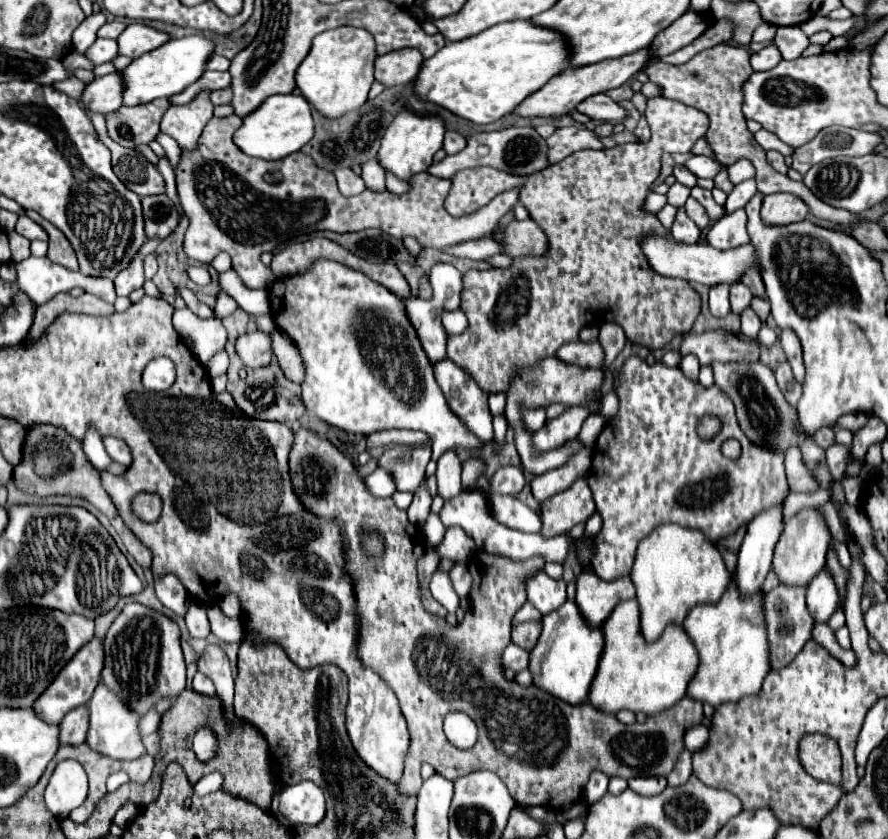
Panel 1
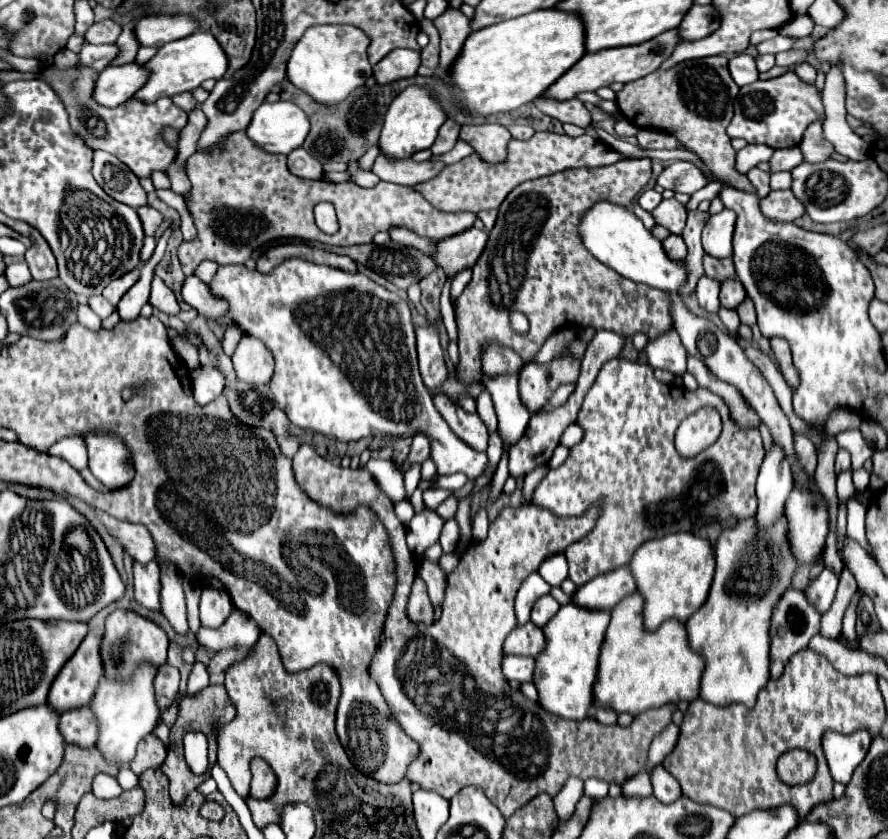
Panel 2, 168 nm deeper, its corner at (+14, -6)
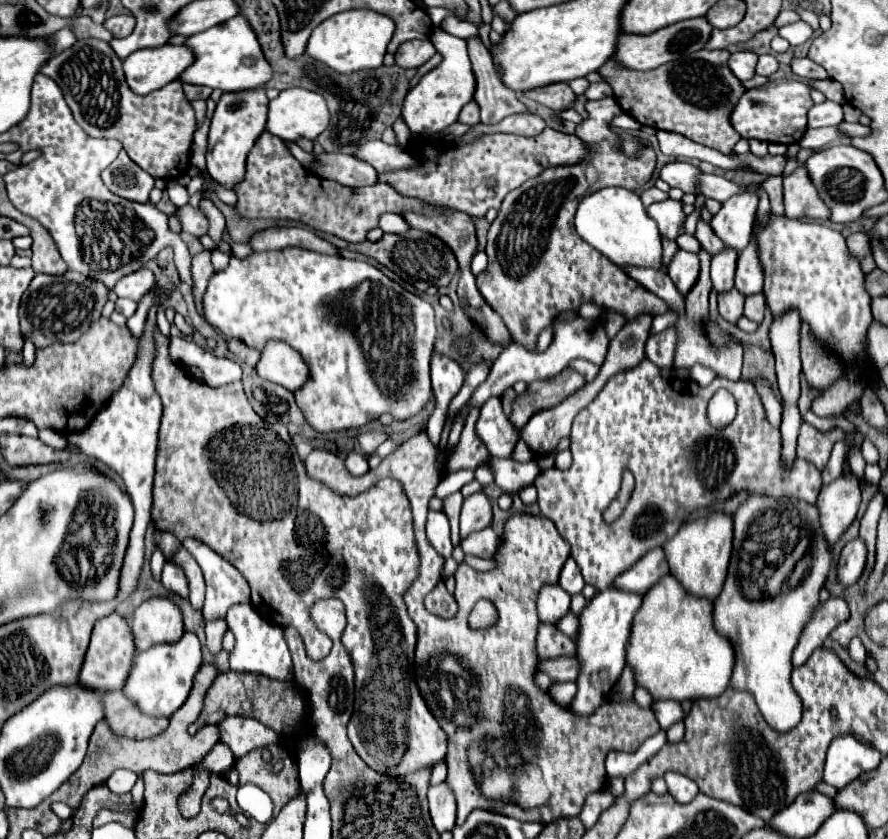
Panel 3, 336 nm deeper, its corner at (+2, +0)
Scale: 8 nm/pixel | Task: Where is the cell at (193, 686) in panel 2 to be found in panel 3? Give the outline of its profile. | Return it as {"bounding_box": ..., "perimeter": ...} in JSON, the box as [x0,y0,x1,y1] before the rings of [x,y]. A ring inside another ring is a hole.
{"bounding_box":[206,619,226,655],"perimeter":[[[224,619],[206,623],[206,647],[208,647],[208,651],[212,655],[222,651],[222,635],[224,635],[224,631],[226,631],[226,621]]]}

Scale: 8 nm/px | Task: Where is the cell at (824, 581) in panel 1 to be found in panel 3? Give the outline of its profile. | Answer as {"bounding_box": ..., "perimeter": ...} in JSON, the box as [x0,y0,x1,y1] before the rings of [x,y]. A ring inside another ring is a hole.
{"bounding_box":[836,539,866,585],"perimeter":[[[854,539],[850,543],[844,545],[842,553],[840,553],[840,559],[838,559],[838,567],[836,567],[836,575],[838,575],[838,581],[842,585],[854,585],[864,569],[864,563],[866,563],[866,547],[860,539]]]}

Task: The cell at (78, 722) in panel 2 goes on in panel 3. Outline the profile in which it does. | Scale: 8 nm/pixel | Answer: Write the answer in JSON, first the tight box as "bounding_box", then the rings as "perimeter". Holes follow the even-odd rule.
{"bounding_box":[102,691,169,739],"perimeter":[[[122,691],[104,693],[102,705],[104,705],[104,721],[108,723],[110,731],[118,737],[128,739],[152,737],[162,733],[169,723],[167,718],[144,717],[136,707],[132,707],[132,701],[128,701]]]}

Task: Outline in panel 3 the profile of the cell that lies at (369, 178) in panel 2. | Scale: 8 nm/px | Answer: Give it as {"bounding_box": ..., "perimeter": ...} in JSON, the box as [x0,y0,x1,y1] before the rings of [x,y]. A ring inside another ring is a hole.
{"bounding_box":[316,153,378,187],"perimeter":[[[324,153],[316,157],[316,175],[332,181],[340,181],[348,187],[364,187],[364,185],[376,185],[378,183],[378,171],[352,155],[340,155],[340,153]]]}

